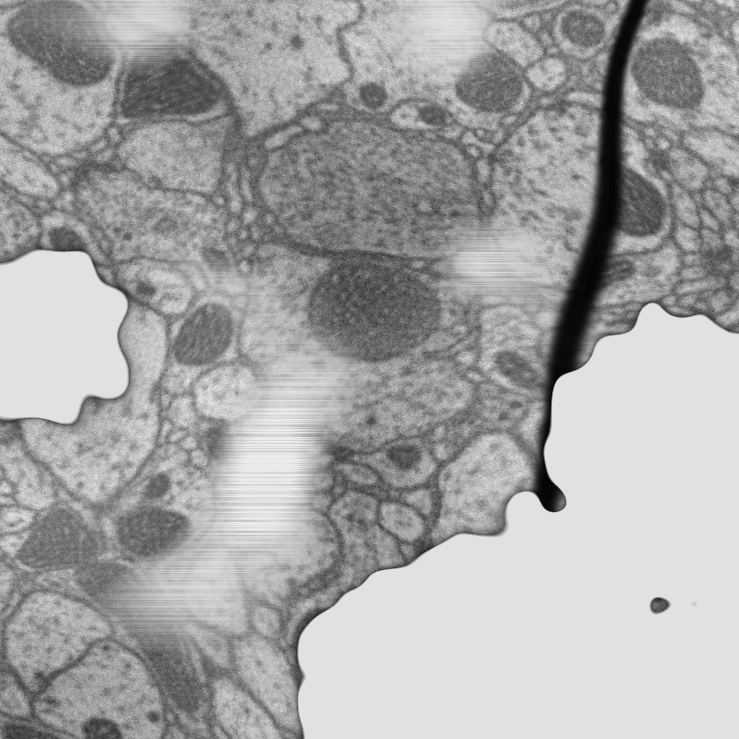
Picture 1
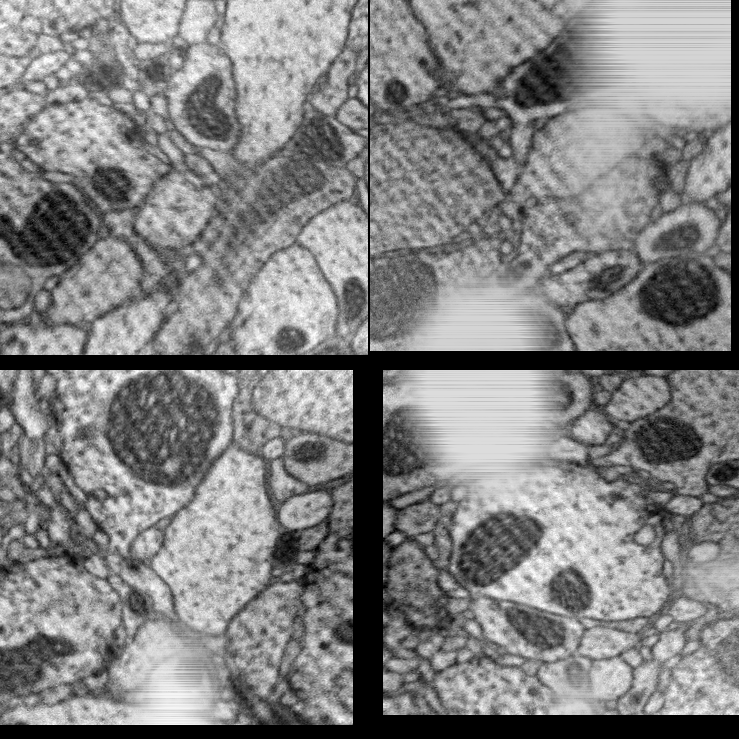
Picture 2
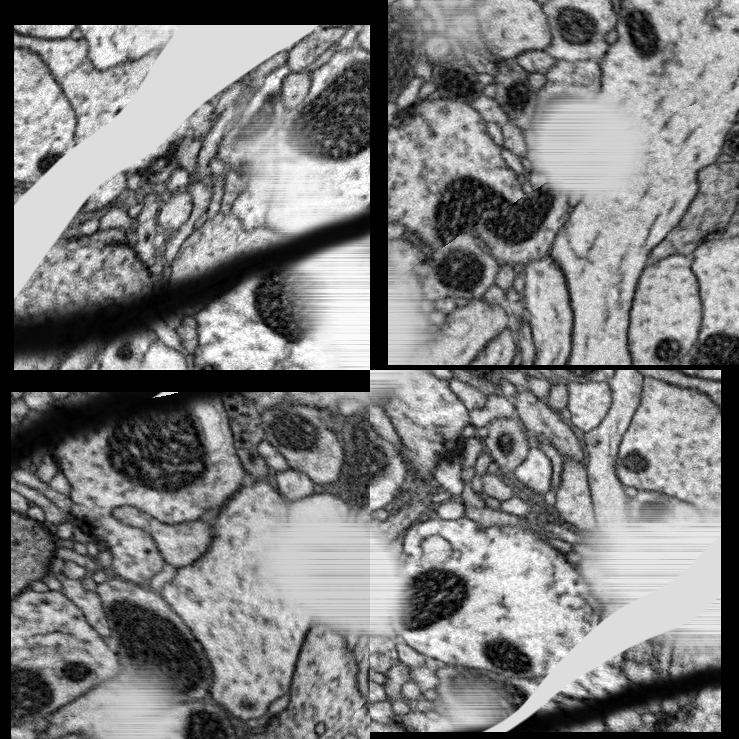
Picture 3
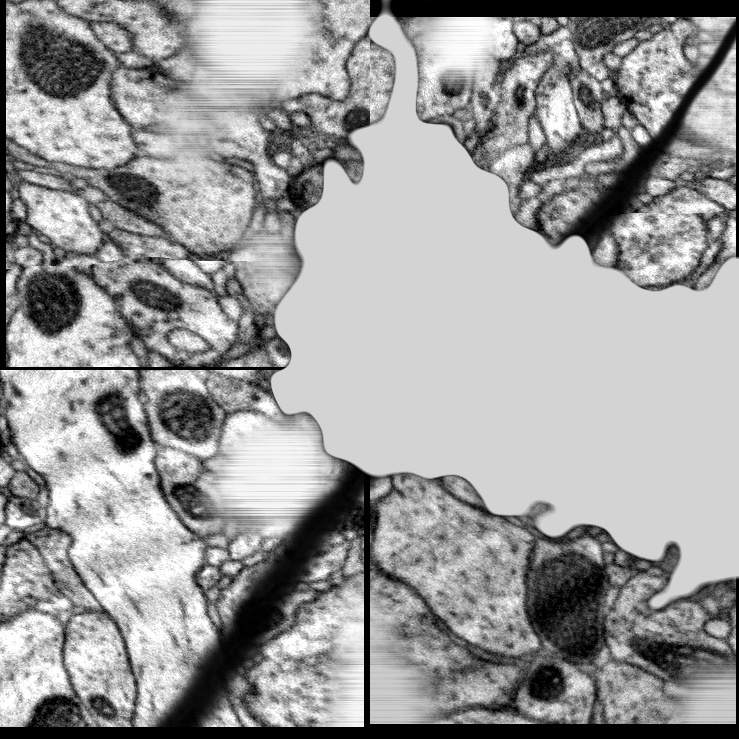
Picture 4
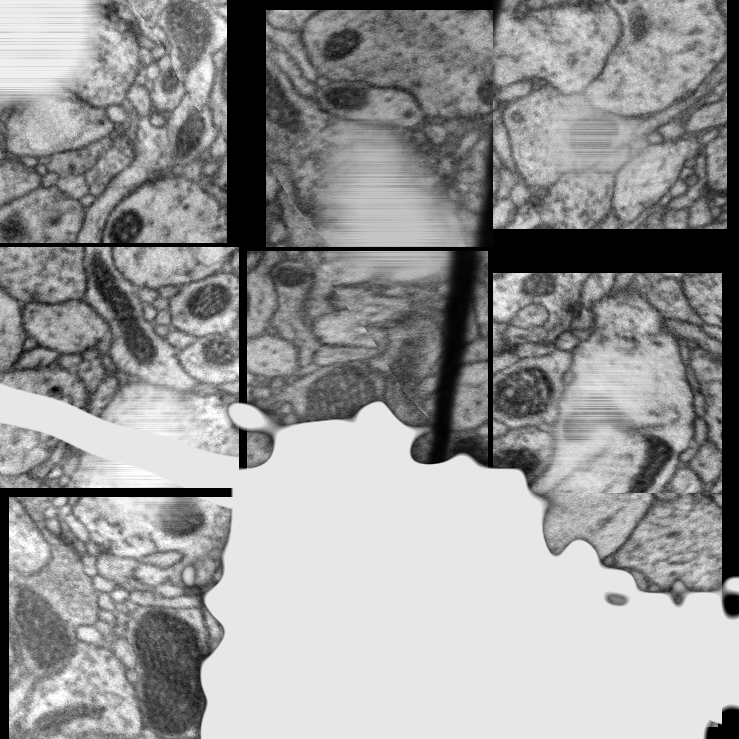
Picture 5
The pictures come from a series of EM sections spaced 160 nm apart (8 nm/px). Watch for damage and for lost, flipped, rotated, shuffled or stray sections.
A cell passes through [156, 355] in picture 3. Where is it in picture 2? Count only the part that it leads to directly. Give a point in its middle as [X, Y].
[199, 14]

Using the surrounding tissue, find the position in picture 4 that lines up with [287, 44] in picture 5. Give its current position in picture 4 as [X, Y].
[494, 71]

